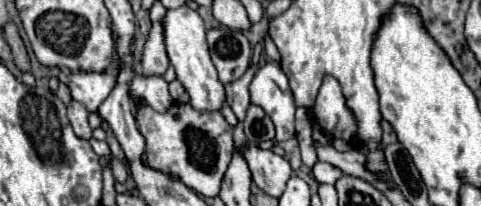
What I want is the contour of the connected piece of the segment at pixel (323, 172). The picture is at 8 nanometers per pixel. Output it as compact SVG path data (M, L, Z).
M317 162L313 166L313 176L317 178L319 184L335 184L343 176L343 172L327 162Z

